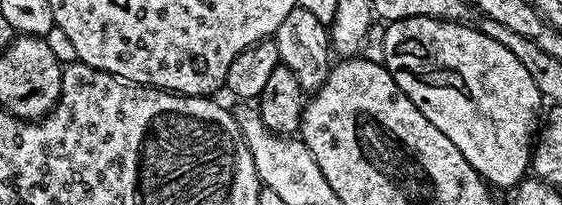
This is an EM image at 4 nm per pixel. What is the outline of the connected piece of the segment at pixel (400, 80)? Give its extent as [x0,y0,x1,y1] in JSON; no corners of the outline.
[382,17,542,189]

